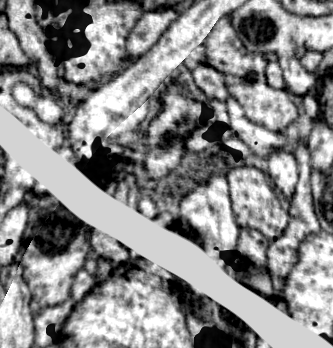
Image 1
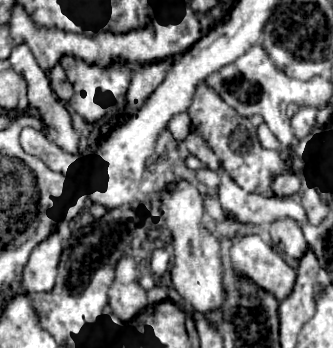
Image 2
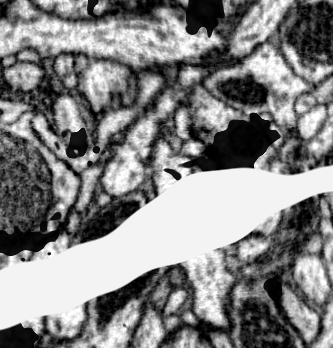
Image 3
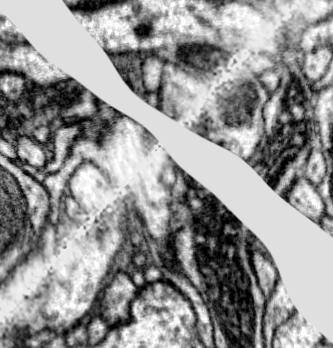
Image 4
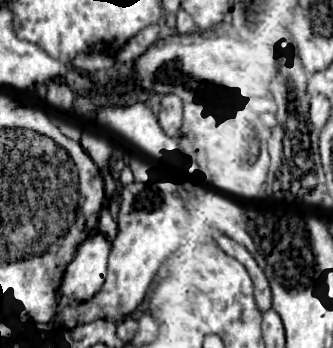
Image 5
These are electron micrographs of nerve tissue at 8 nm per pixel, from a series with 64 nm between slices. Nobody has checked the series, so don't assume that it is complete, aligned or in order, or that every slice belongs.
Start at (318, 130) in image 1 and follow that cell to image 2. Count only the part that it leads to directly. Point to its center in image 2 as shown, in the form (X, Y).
(317, 208)

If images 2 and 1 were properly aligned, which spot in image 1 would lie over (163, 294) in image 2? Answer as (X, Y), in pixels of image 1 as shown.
(168, 218)

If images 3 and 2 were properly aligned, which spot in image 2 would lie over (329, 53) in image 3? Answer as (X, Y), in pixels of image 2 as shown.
(322, 54)

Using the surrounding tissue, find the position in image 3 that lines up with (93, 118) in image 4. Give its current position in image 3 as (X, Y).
(137, 113)

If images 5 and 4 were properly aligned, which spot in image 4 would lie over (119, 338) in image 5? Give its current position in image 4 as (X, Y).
(67, 346)

